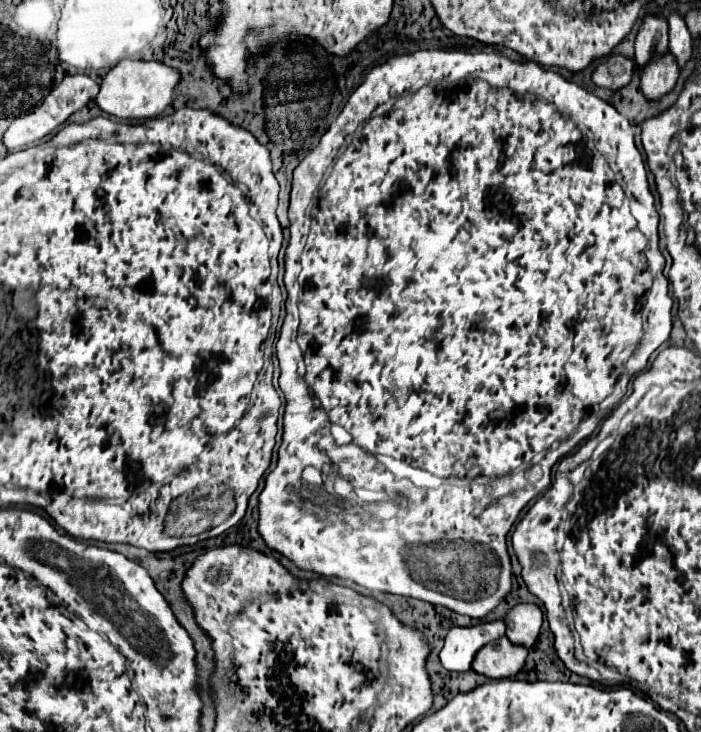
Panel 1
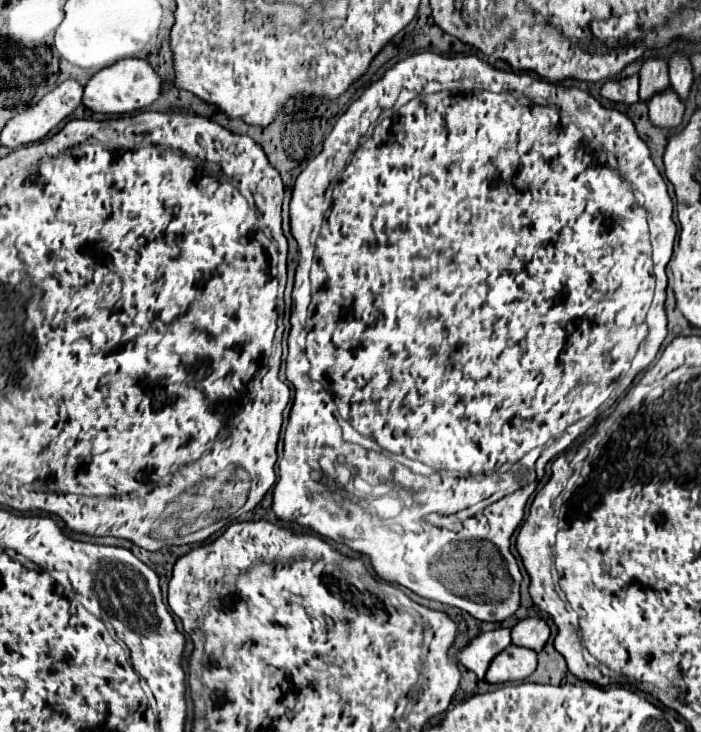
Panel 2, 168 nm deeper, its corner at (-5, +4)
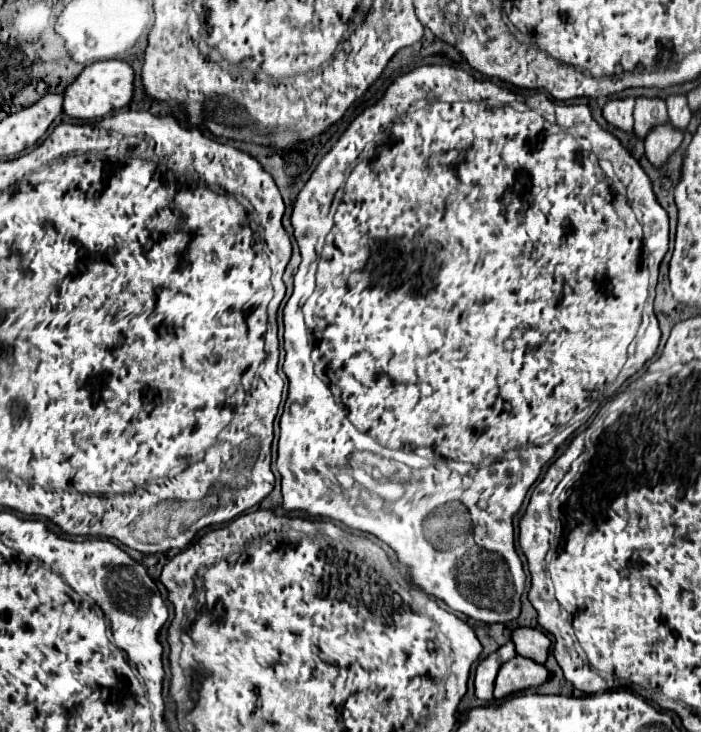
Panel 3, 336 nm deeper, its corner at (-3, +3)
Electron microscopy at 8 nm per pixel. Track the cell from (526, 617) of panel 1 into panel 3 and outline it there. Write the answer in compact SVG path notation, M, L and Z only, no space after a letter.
M518 627L512 633L512 643L516 645L518 655L532 659L534 663L544 665L550 651L550 639L536 627Z

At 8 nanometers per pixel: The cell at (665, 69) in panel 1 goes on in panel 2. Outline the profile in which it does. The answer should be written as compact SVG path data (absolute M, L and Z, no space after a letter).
M666 88L648 100L648 110L652 124L662 128L674 128L682 122L684 104L680 102L680 96L672 88Z

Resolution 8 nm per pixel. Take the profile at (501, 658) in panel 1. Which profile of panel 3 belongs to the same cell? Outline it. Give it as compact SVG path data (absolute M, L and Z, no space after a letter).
M520 655L514 657L510 663L504 663L496 677L496 699L506 699L514 693L520 693L524 689L532 689L542 685L548 679L548 671L544 665L530 663L530 659L522 659Z

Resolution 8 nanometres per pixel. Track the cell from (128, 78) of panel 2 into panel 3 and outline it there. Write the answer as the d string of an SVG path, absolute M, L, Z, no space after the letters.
M96 61L82 69L82 73L64 91L64 113L72 119L94 119L126 107L132 99L134 71L126 61Z

